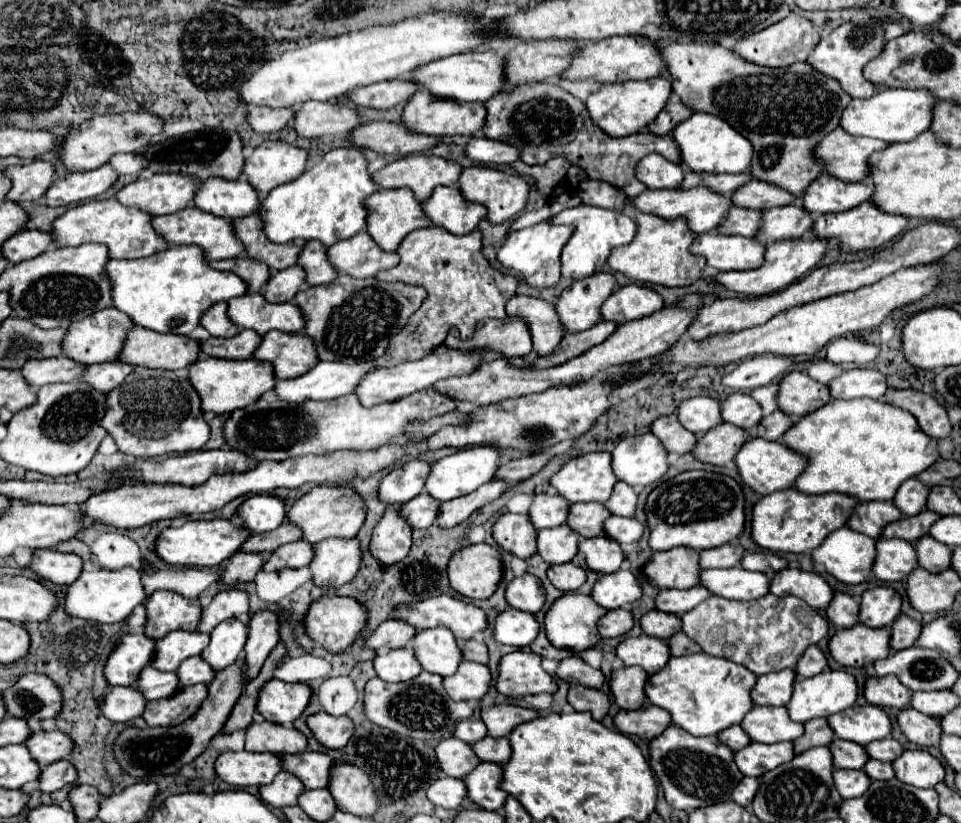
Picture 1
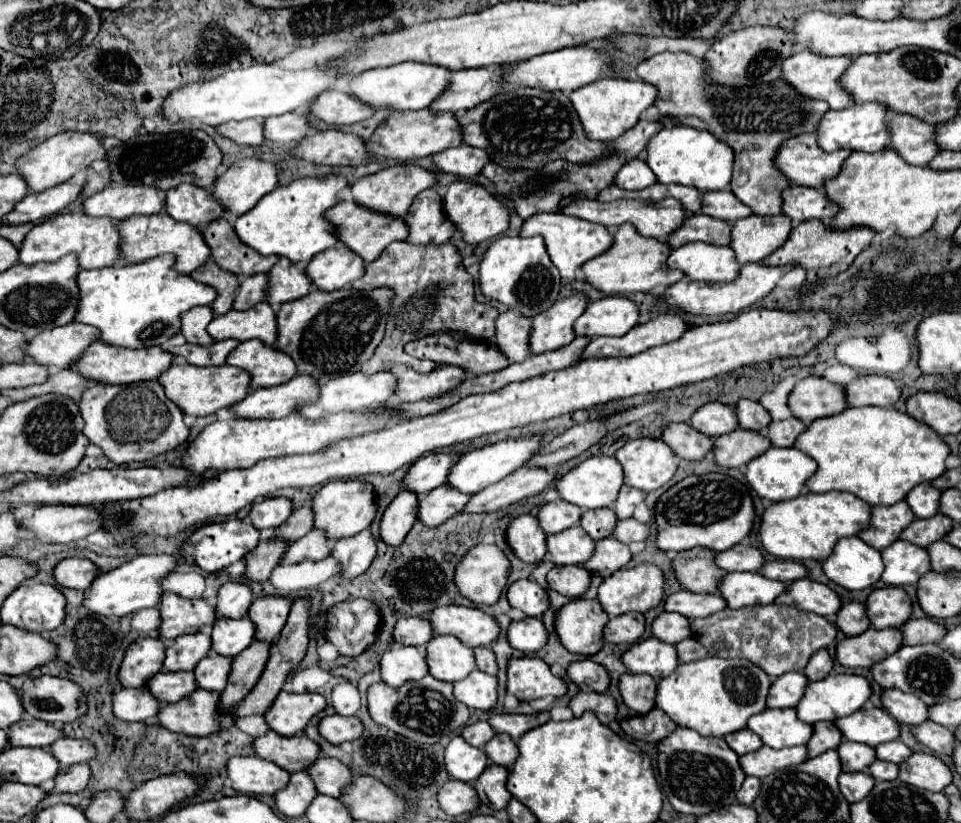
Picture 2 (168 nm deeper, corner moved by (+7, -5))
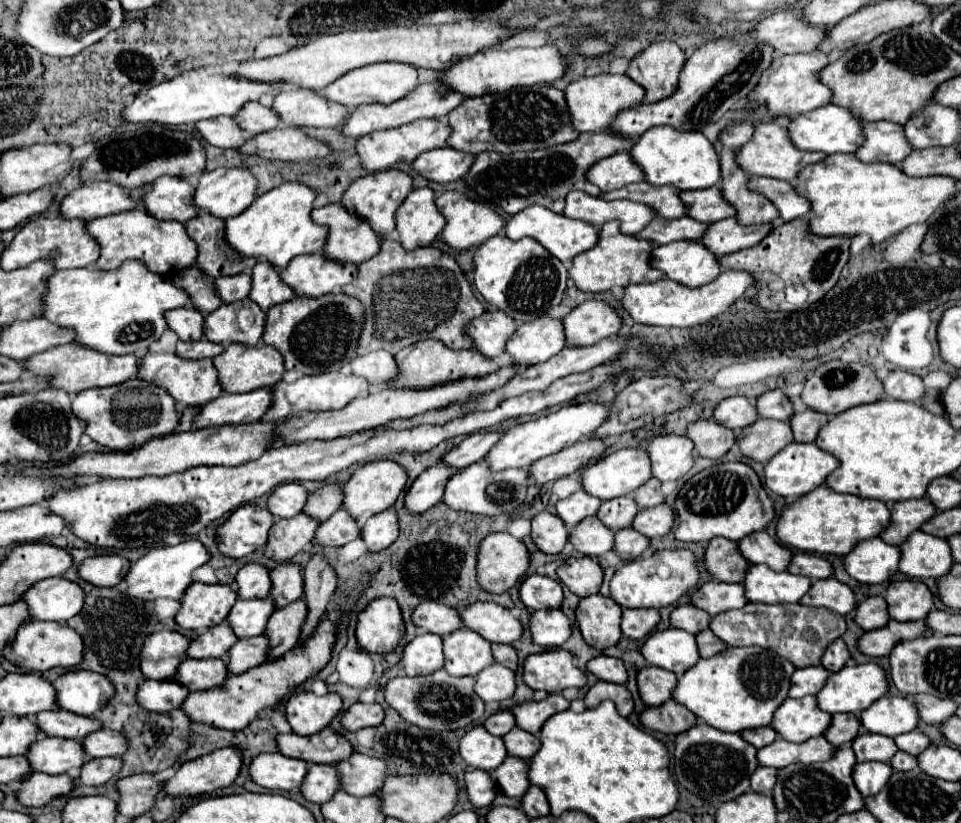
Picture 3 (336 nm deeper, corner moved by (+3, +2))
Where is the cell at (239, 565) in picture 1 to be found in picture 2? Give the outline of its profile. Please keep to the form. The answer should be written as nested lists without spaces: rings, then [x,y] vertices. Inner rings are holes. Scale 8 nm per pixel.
[[[262,539],[254,551],[244,555],[244,563],[246,563],[244,577],[250,581],[264,583],[270,577],[272,569],[278,565],[280,555],[286,551],[286,547],[288,547],[288,543],[284,543],[284,541]]]

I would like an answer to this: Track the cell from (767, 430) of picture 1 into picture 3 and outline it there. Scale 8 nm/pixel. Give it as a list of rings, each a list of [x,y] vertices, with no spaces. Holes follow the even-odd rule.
[[[806,410],[806,412],[796,412],[790,420],[792,432],[794,432],[794,440],[796,442],[814,442],[820,428],[828,422],[826,414],[814,412],[814,410]]]

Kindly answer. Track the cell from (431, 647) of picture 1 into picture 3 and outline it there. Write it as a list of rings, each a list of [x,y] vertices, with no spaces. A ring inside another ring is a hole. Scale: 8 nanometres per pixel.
[[[462,628],[444,638],[444,668],[452,676],[476,676],[494,662],[490,642],[470,628]]]

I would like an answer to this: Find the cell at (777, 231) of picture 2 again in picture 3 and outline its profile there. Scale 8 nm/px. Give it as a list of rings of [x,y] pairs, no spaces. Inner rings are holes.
[[[728,218],[728,220],[722,220],[722,222],[708,226],[704,236],[700,238],[700,242],[704,246],[708,246],[708,250],[712,254],[724,256],[724,254],[738,252],[740,248],[750,248],[752,244],[758,244],[770,230],[772,230],[770,224],[740,228],[736,224],[736,220]]]

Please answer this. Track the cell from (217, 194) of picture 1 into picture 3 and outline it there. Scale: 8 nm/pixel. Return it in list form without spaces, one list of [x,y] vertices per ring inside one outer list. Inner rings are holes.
[[[164,176],[142,188],[134,188],[130,196],[142,202],[144,210],[158,220],[186,222],[200,212],[192,208],[192,192],[194,188],[186,180]]]

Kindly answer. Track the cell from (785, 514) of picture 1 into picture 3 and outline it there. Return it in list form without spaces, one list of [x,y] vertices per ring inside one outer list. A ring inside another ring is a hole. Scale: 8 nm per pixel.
[[[816,488],[808,496],[802,496],[800,502],[784,508],[778,522],[778,538],[782,544],[800,550],[800,552],[816,552],[816,554],[838,554],[844,556],[852,552],[852,548],[866,540],[878,536],[890,524],[890,510],[884,502],[866,500],[852,494],[838,494],[832,488]]]

